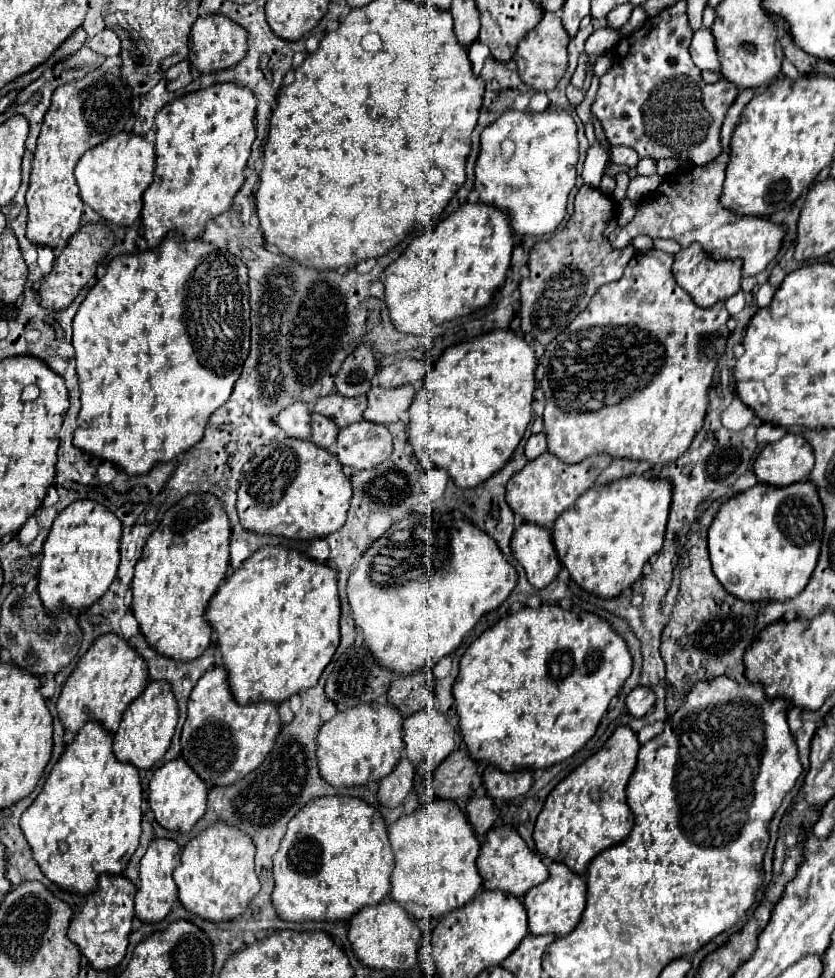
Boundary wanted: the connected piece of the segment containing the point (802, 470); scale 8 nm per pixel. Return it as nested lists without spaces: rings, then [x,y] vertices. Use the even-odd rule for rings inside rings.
[[[787,434],[771,442],[755,460],[755,476],[759,482],[771,486],[787,486],[807,480],[815,456],[811,444],[797,434]]]

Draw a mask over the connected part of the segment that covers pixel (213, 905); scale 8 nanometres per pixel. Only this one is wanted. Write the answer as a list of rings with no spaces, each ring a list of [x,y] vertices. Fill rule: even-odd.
[[[219,822],[201,830],[201,834],[189,840],[183,848],[181,864],[173,872],[173,880],[179,888],[179,902],[189,912],[211,922],[237,918],[259,892],[259,880],[253,870],[255,852],[253,840],[231,824]]]

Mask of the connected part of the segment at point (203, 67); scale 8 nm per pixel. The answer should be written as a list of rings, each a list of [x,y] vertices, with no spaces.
[[[207,14],[197,18],[197,22],[191,28],[191,38],[189,38],[189,62],[195,66],[199,72],[217,72],[223,68],[229,68],[237,64],[243,56],[247,54],[247,34],[245,28],[241,28],[237,22],[229,20],[227,16],[221,14]]]

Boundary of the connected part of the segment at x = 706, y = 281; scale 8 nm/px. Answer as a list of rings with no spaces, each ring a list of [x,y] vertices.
[[[691,244],[675,254],[673,262],[673,276],[677,284],[689,292],[693,302],[697,302],[701,308],[709,308],[715,302],[729,298],[741,290],[741,262],[739,260],[713,260],[711,256],[705,256],[705,250],[699,244]]]

